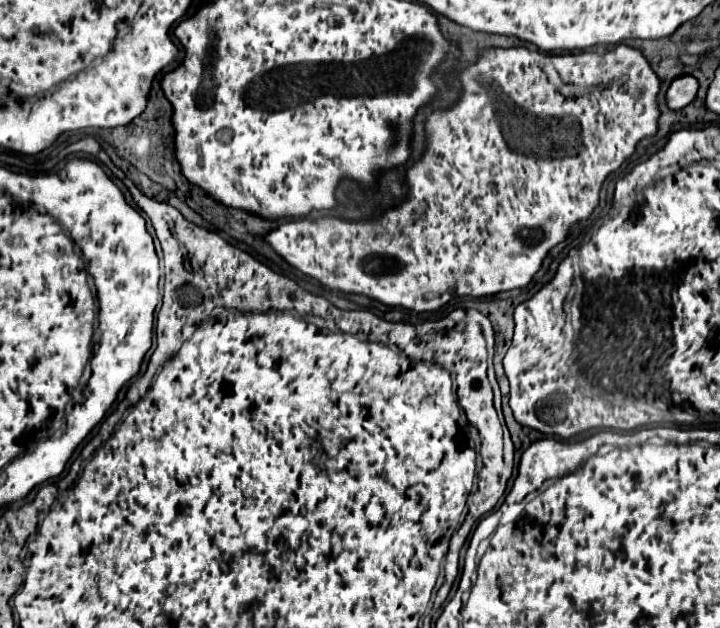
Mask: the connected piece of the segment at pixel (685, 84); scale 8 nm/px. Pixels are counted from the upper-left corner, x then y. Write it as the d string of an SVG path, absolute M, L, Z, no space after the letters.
M684 75L684 77L674 79L670 89L666 91L666 105L668 105L668 109L678 111L678 109L686 107L696 97L696 91L698 91L698 81L694 77Z

